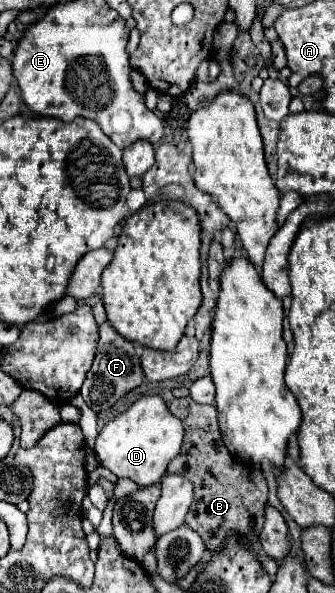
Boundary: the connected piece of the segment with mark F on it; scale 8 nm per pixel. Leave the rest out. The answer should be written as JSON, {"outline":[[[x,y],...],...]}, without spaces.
{"outline":[[[109,323],[101,325],[99,335],[101,337],[97,343],[97,355],[95,355],[93,367],[87,373],[87,379],[79,391],[81,397],[85,399],[85,403],[95,413],[101,413],[101,411],[107,411],[109,407],[113,407],[125,393],[139,387],[145,377],[143,369],[141,369],[141,349],[135,343],[129,343],[121,335],[117,335]]]}

